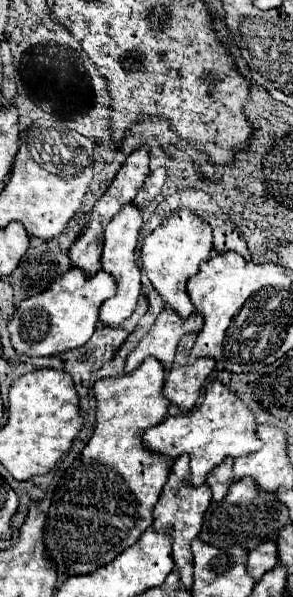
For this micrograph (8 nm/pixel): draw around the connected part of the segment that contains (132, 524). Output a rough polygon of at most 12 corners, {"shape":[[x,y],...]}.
{"shape":[[147,356],[95,382],[97,424],[59,480],[45,544],[69,576],[153,524],[173,460]]}

